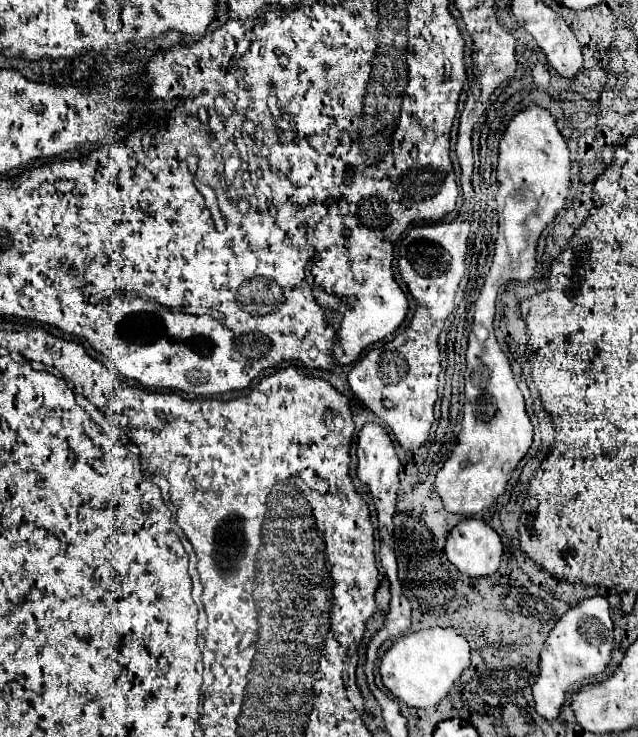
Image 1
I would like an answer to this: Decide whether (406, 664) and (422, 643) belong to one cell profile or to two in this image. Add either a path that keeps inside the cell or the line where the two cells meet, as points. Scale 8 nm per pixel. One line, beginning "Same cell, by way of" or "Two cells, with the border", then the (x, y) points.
Same cell, by way of (417, 655)

